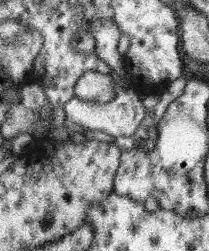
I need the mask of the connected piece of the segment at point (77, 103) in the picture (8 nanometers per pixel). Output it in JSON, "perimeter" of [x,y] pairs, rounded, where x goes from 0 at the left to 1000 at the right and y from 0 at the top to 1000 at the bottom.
{"perimeter":[[[565,347],[555,367],[550,394],[507,414],[383,390],[325,398],[306,414],[316,470],[335,494],[373,490],[407,514],[478,518],[545,546],[641,542],[708,462],[699,426],[641,359]]]}

